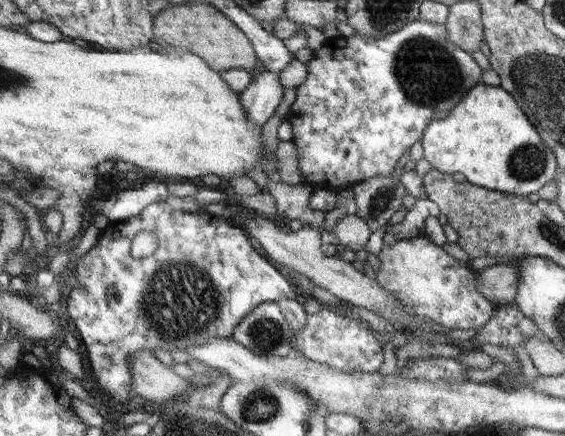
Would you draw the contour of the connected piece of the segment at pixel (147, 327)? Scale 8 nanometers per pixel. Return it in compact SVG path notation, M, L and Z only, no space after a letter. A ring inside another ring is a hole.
M165 201L151 203L147 205L139 214L134 215L127 220L110 221L109 224L100 231L98 243L94 245L87 253L81 257L76 257L75 267L73 269L74 277L78 281L78 287L74 287L70 291L70 296L65 299L68 313L74 321L78 331L80 331L80 339L86 345L88 351L88 361L90 361L90 369L96 377L96 383L100 387L100 391L106 395L106 399L114 401L114 403L126 405L128 399L134 396L130 393L133 389L133 379L131 374L131 357L135 351L172 351L193 345L202 345L207 341L213 340L215 337L233 337L233 333L237 329L237 325L245 319L249 313L257 307L257 305L265 304L268 301L277 302L279 299L295 299L296 289L294 285L282 277L282 273L278 269L274 269L272 263L268 263L260 253L254 251L254 247L250 245L250 241L246 239L246 233L238 227L232 227L226 219L222 219L222 215L215 216L207 211L198 211L192 213L185 213L185 211L177 211ZM146 230L155 233L158 237L158 249L151 255L150 258L134 259L128 256L128 251L133 248L133 241L137 239L138 232L145 232Z

